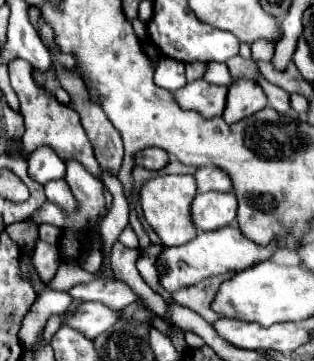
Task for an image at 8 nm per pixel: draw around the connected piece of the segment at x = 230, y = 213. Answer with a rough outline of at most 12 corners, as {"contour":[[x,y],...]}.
{"contour":[[232,192],[198,194],[192,220],[204,232],[236,220]]}

